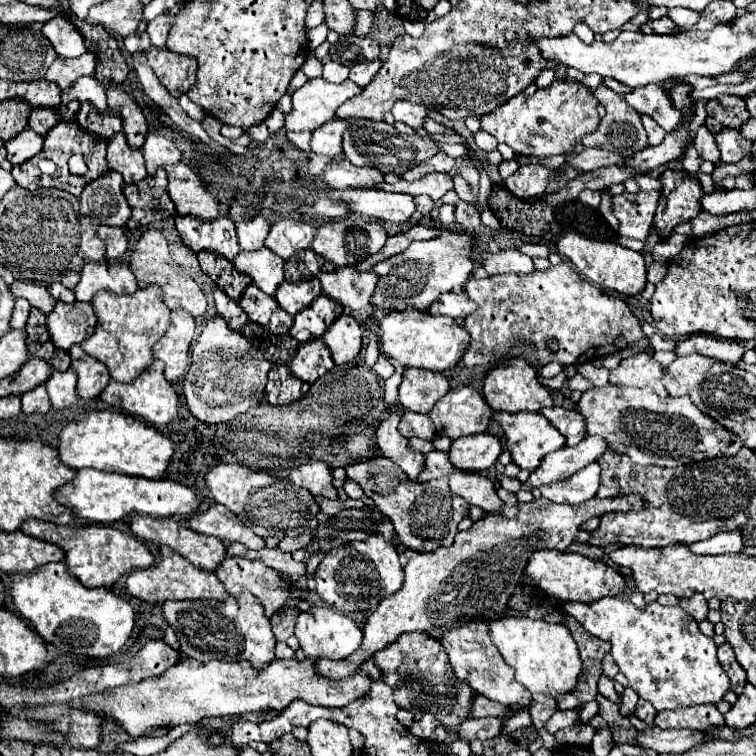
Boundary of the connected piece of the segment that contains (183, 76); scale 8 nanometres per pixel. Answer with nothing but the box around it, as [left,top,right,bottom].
[147,47,197,97]

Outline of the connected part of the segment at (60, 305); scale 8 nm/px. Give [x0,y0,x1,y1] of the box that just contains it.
[47,301,97,349]

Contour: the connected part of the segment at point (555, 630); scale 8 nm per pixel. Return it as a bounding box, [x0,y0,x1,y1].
[489,615,581,693]

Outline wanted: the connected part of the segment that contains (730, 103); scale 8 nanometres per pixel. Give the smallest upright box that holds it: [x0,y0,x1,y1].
[705,95,749,133]

